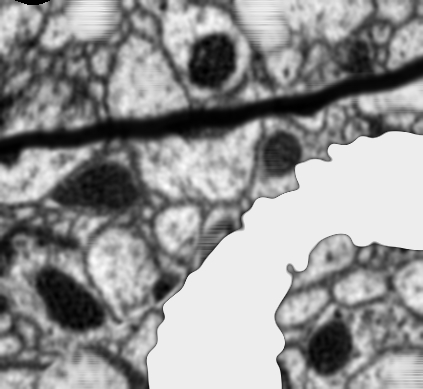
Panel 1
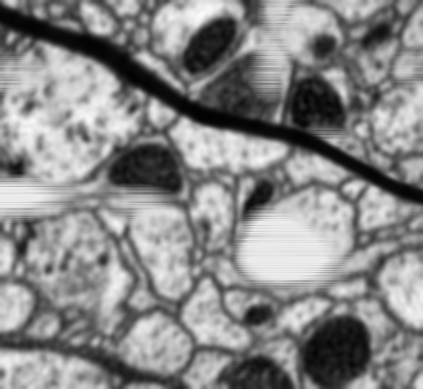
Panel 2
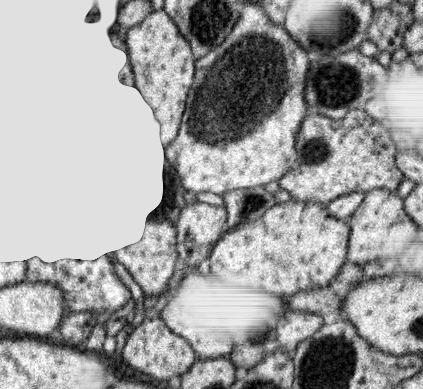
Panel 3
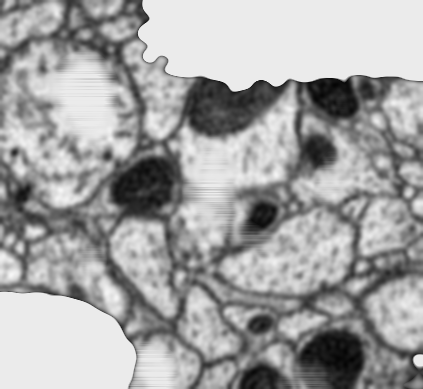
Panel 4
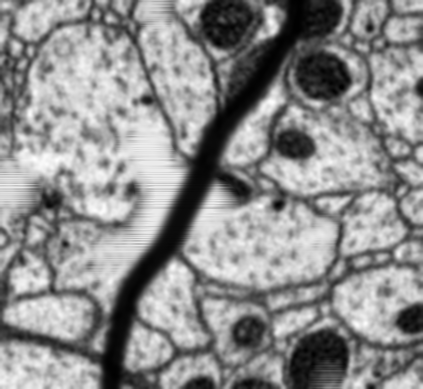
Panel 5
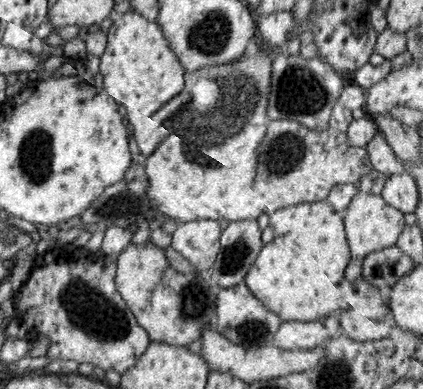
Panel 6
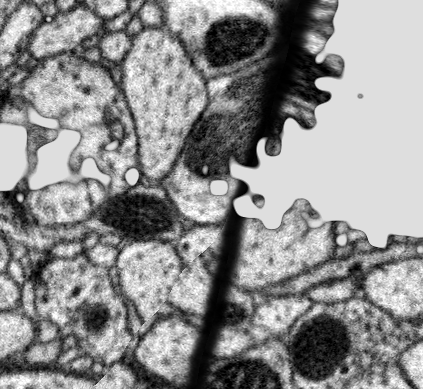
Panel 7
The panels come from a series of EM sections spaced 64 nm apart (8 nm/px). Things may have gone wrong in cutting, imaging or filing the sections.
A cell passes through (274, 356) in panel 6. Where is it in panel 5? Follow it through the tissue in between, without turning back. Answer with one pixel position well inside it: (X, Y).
(163, 300)

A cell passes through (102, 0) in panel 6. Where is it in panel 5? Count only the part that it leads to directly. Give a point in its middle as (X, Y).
(32, 21)

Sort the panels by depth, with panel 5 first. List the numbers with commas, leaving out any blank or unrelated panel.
5, 3, 4, 2, 7, 1, 6

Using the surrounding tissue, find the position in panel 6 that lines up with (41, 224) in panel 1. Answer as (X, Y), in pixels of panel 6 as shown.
(76, 242)

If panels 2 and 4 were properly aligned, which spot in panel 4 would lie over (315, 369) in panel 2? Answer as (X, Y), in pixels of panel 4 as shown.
(310, 375)

